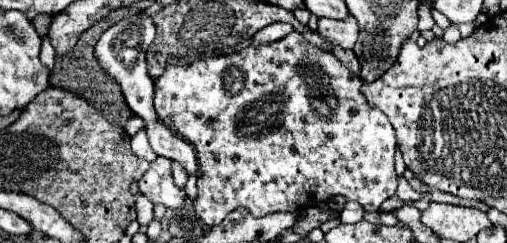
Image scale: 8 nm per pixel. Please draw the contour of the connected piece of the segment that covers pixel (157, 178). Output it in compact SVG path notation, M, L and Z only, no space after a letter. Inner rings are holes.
M159 156L151 162L149 170L139 180L139 190L153 202L163 204L167 208L183 208L185 200L189 198L183 188L179 188L171 174L171 160Z

